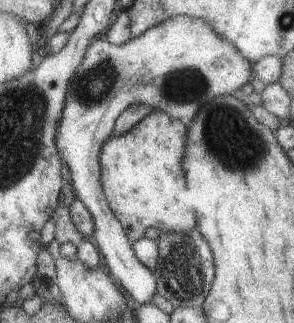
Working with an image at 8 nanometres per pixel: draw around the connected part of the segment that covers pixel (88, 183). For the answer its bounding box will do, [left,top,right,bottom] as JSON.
[57,16,253,304]

